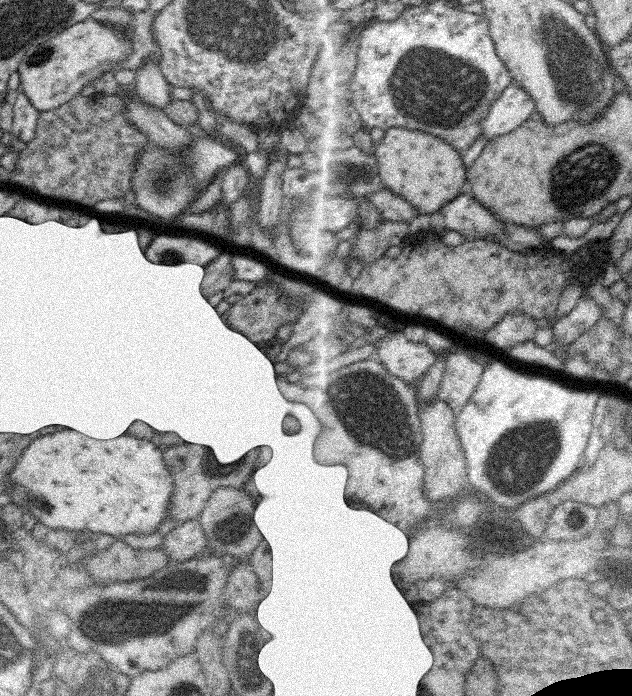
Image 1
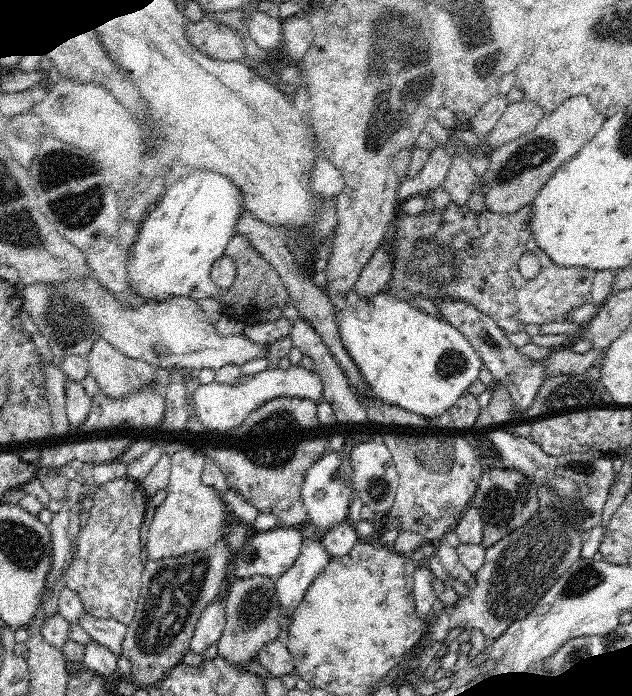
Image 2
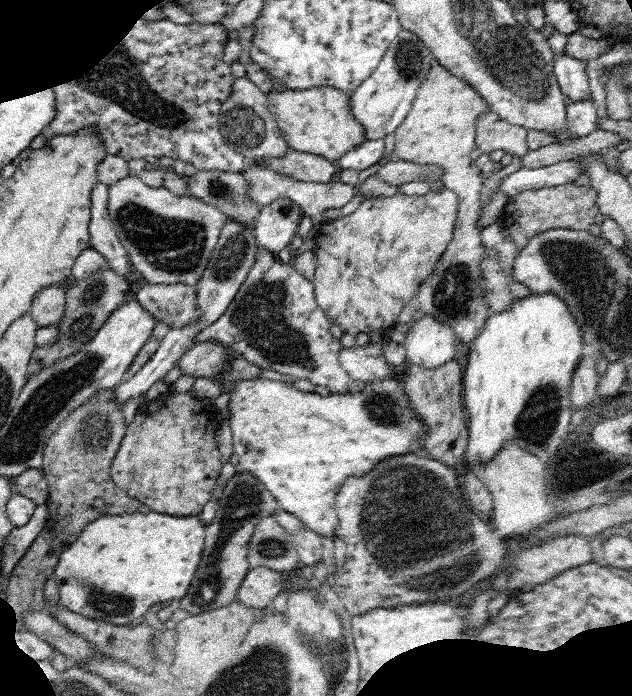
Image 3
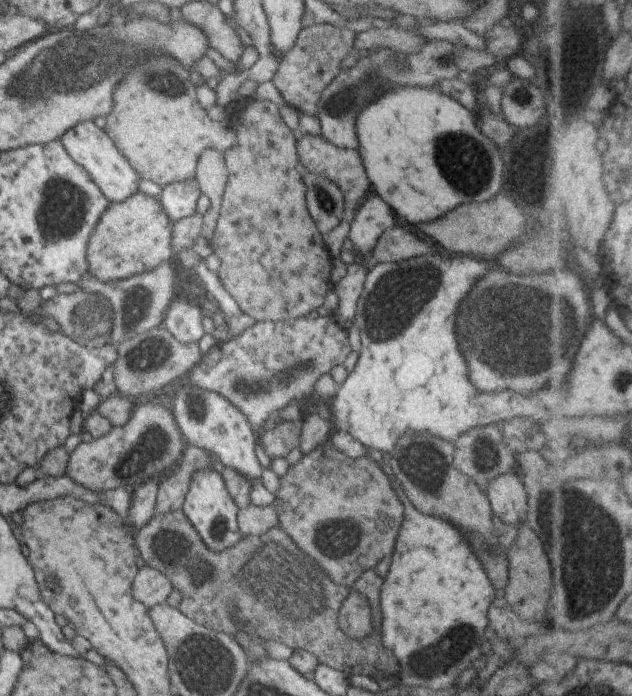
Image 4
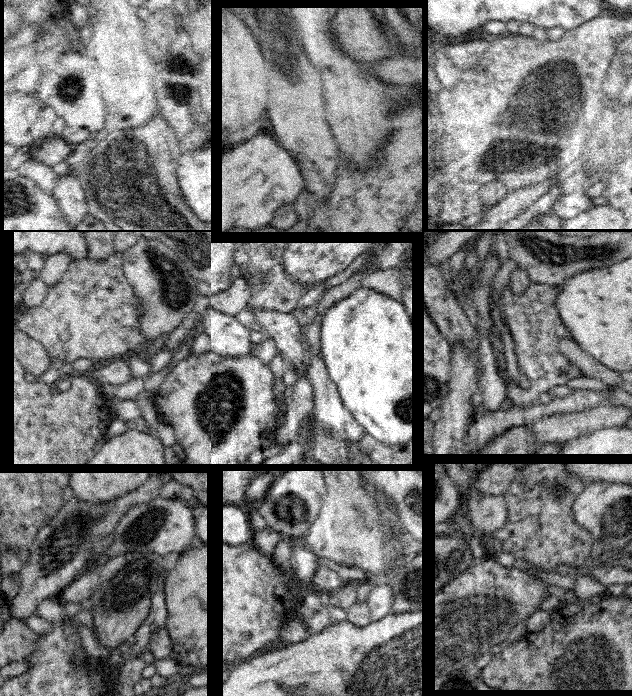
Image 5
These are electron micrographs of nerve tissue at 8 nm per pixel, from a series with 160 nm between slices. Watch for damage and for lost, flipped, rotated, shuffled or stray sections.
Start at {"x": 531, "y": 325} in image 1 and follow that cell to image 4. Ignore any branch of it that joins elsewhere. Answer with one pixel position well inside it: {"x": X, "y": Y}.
{"x": 343, "y": 166}

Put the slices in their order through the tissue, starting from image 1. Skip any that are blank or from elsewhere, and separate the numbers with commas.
1, 4, 3, 5, 2

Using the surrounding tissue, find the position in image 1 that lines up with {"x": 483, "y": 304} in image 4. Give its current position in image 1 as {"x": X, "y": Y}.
{"x": 362, "y": 494}

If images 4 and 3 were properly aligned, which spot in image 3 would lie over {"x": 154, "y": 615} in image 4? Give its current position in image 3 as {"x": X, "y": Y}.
{"x": 15, "y": 325}

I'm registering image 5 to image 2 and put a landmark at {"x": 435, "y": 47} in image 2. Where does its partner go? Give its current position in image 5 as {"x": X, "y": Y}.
{"x": 576, "y": 126}

